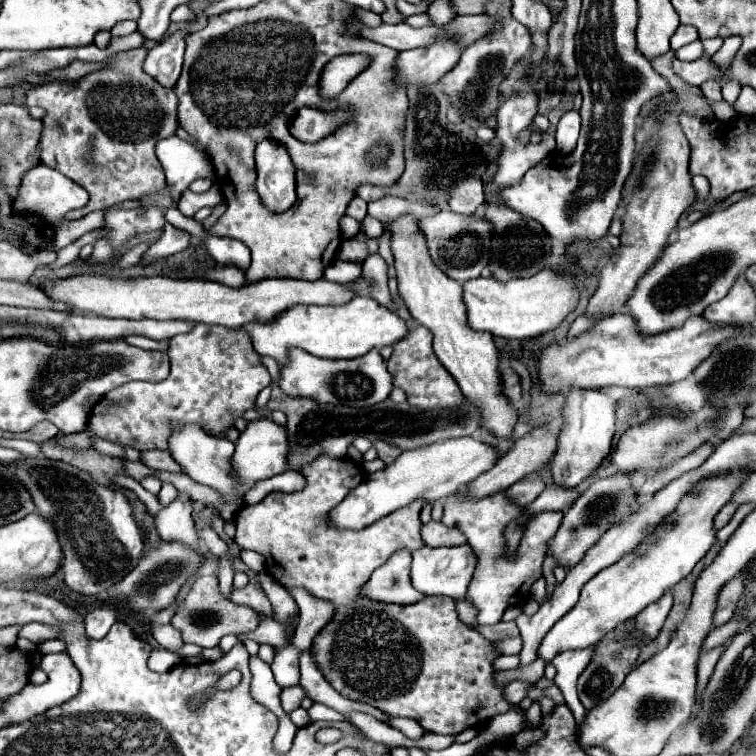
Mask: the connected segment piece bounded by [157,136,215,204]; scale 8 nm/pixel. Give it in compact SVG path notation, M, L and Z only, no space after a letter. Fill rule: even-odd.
M179 136L159 140L157 158L163 164L167 186L171 188L171 198L175 198L175 204L179 202L179 194L183 194L183 190L187 190L191 182L199 178L215 180L211 160L191 142L185 142Z

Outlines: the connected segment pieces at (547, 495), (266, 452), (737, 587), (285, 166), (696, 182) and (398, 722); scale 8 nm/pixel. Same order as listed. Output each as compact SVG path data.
M545 488L537 500L533 500L525 512L529 516L535 516L537 512L547 512L547 510L567 510L567 506L571 506L571 502L575 502L575 498L579 498L579 488L573 490L563 490L563 488Z
M269 418L247 422L247 428L235 440L235 454L231 466L239 474L239 482L259 482L287 470L287 430Z
M733 578L729 580L717 594L717 606L715 606L715 614L713 614L713 626L721 626L725 622L731 620L731 616L735 614L737 602L743 596L743 580L741 578Z
M263 140L255 152L257 194L267 210L279 214L289 210L295 200L295 166L287 150L275 140Z
M693 176L693 186L695 186L697 194L699 194L699 202L705 202L707 194L709 194L709 182L707 182L707 178Z
M391 718L391 726L393 728L397 728L397 730L401 730L407 738L411 738L411 740L419 740L419 738L423 738L427 732L415 722L415 720L411 720L411 718Z

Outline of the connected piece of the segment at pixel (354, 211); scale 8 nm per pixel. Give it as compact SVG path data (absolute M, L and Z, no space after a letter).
M355 196L353 202L351 202L349 208L347 208L347 214L349 214L351 218L355 218L355 220L363 220L363 218L367 216L367 202L365 202L363 198Z

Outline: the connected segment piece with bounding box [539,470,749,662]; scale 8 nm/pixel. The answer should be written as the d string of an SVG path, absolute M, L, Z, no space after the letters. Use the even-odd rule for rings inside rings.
M737 470L727 476L709 478L697 484L695 490L681 500L675 514L671 514L661 526L657 526L655 532L649 534L635 552L623 556L617 564L593 576L583 586L581 598L575 608L569 610L543 638L539 646L539 658L545 658L549 662L559 652L589 648L597 644L617 624L637 616L643 608L657 602L669 588L685 578L715 544L713 518L723 508L723 504L729 502L735 488L743 482L745 474L749 472Z

